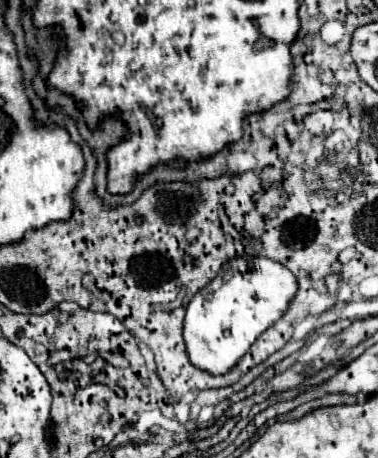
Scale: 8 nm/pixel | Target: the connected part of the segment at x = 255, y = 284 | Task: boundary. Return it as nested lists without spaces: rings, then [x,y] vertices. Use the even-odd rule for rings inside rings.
[[[236,256],[232,262],[234,264],[226,264],[230,272],[226,274],[220,272],[210,284],[206,284],[196,292],[196,296],[190,300],[186,308],[186,318],[184,318],[184,340],[190,362],[210,374],[228,372],[256,342],[256,338],[286,312],[288,302],[292,300],[298,288],[294,274],[276,260],[262,256]]]

